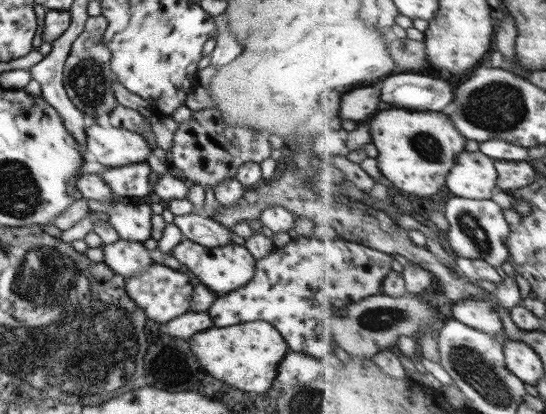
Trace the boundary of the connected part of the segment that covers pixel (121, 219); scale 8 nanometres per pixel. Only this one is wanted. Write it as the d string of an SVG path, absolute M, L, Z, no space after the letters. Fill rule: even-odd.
M86 199L86 201L87 207L89 207L89 211L102 211L108 215L107 222L109 222L111 227L116 231L119 240L142 242L150 237L150 221L152 212L151 209L149 209L149 205L147 205L147 203L137 204L132 201L131 203L125 204L123 202L105 202L97 201L94 199Z

